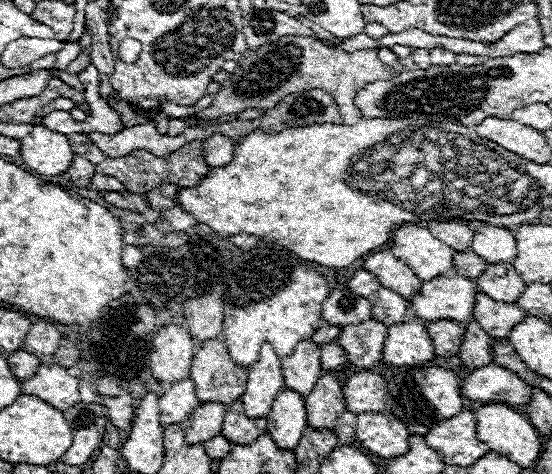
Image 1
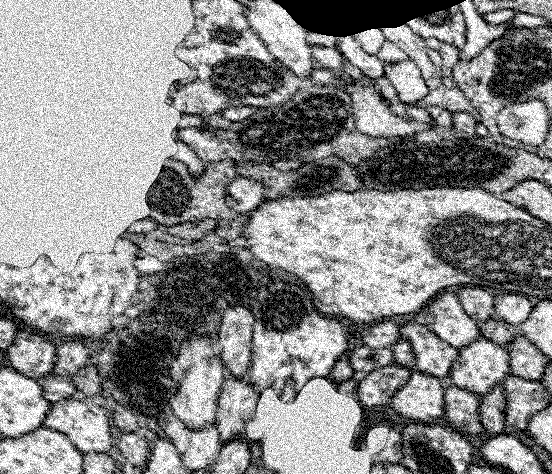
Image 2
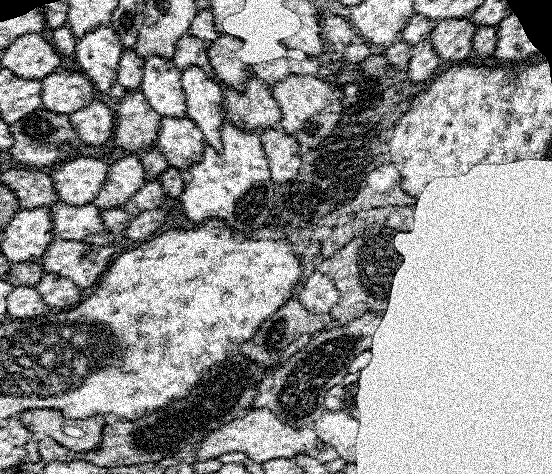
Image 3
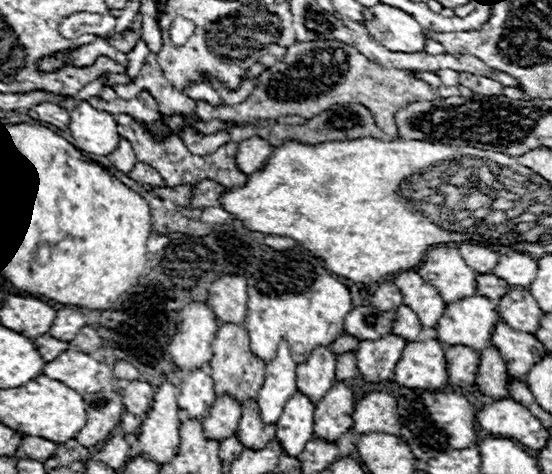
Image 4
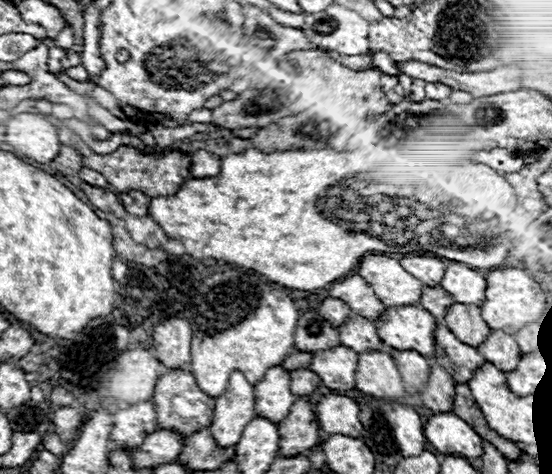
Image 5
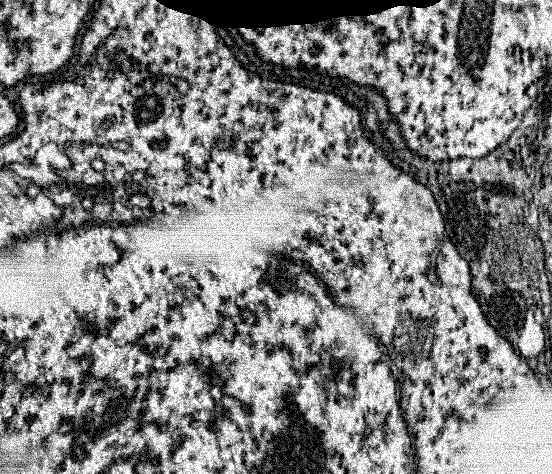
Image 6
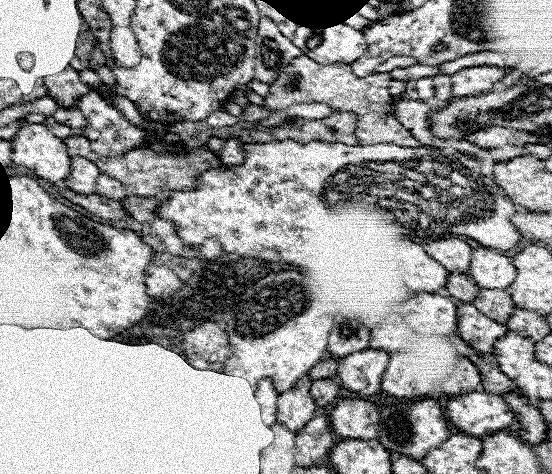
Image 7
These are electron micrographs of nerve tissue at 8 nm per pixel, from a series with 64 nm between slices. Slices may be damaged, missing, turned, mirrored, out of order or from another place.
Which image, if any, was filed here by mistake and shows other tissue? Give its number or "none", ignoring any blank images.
6

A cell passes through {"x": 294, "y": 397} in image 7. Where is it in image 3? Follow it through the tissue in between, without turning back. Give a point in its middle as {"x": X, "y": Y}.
{"x": 180, "y": 141}

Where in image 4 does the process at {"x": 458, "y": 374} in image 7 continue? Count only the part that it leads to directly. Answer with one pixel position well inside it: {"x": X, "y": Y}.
{"x": 493, "y": 379}

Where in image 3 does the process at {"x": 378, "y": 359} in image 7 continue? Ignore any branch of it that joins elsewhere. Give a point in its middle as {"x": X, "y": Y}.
{"x": 126, "y": 175}

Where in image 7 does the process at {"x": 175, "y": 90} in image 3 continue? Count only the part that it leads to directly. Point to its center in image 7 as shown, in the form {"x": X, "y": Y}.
{"x": 275, "y": 459}

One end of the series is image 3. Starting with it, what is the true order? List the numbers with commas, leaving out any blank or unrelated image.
3, 2, 4, 1, 5, 7

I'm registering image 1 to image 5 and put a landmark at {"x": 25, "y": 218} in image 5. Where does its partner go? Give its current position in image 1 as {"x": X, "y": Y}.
{"x": 34, "y": 229}

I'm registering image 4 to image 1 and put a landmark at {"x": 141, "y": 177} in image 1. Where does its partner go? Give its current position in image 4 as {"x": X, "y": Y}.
{"x": 179, "y": 174}

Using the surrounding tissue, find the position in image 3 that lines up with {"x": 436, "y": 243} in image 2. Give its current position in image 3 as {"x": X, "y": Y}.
{"x": 133, "y": 334}

